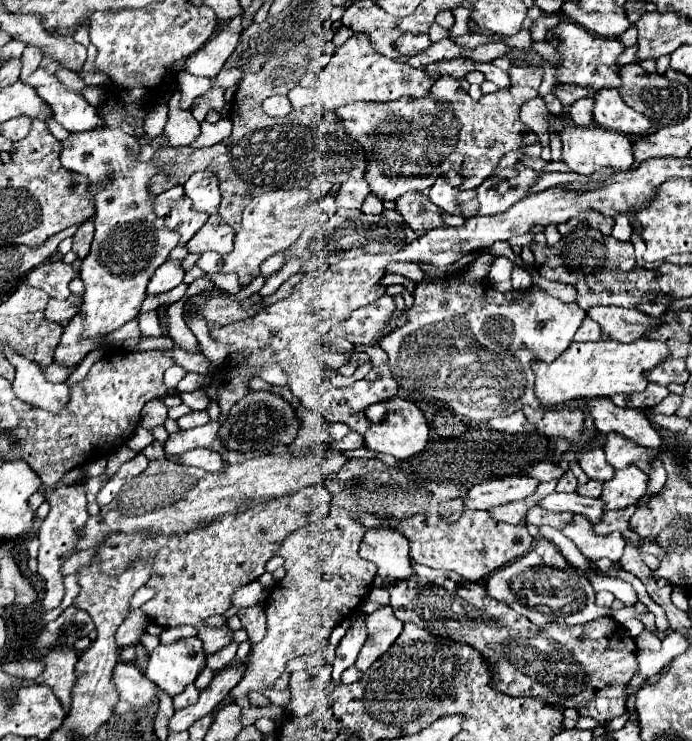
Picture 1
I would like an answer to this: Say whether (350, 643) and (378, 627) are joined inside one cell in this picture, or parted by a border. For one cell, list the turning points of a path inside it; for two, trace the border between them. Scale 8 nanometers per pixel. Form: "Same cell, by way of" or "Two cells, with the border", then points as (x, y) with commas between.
Two cells, with the border (355, 665), (358, 655), (361, 653), (361, 648), (363, 648), (368, 638), (368, 628), (366, 625), (367, 616)

